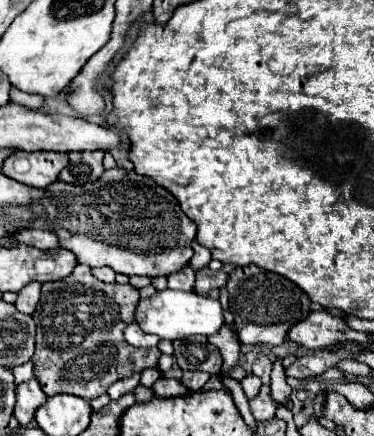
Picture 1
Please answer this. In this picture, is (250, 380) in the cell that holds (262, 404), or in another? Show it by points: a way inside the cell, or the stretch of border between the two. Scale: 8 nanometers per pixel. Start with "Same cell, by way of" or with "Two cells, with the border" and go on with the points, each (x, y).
Two cells, with the border (249, 400), (253, 400), (260, 393), (260, 388), (262, 387), (262, 384)

